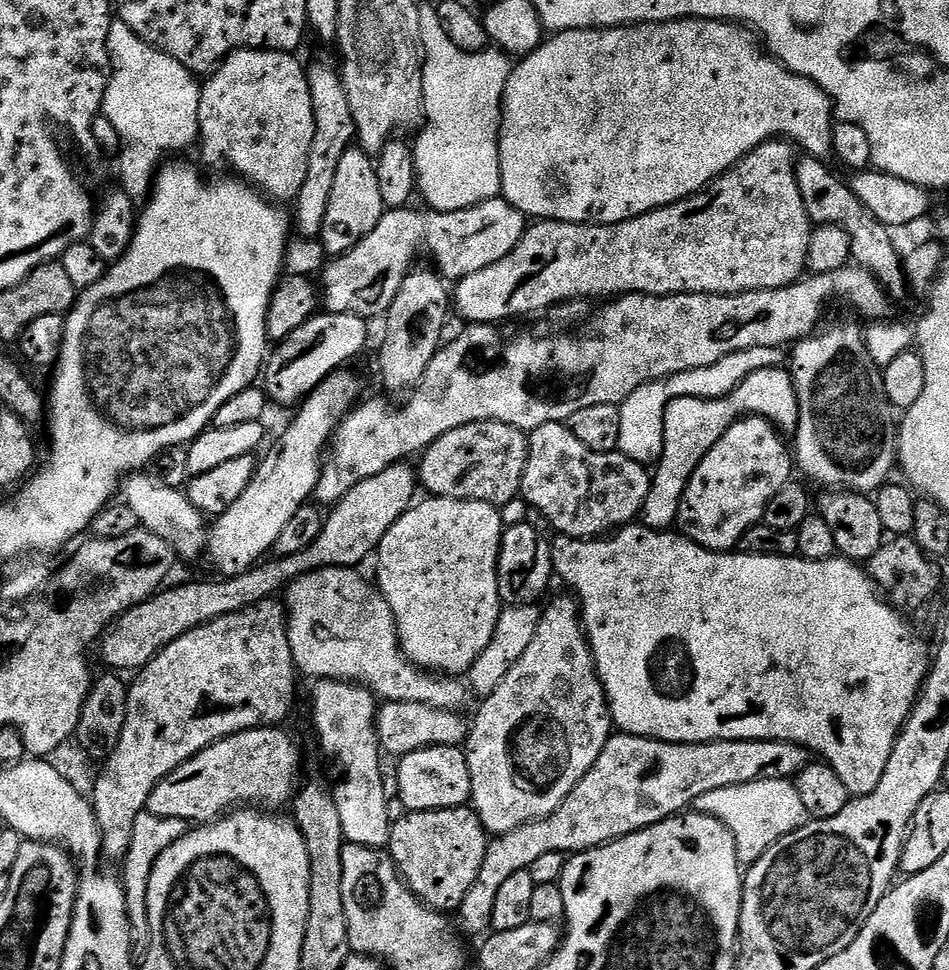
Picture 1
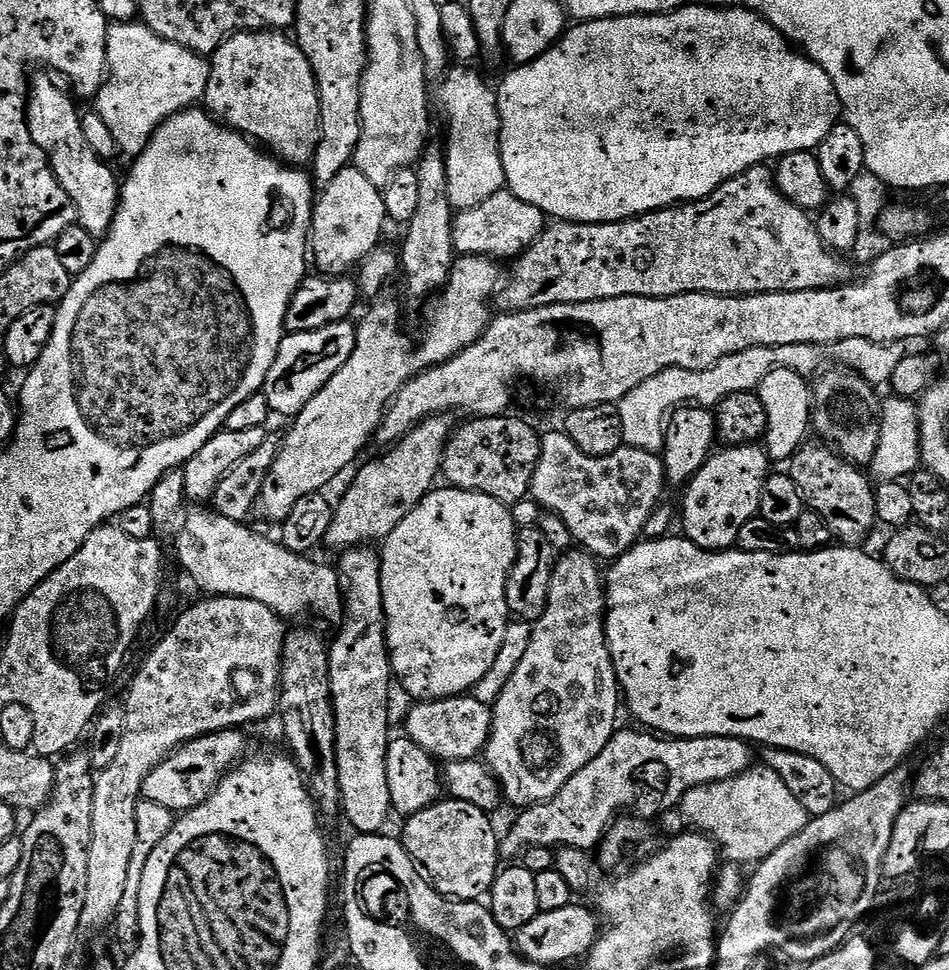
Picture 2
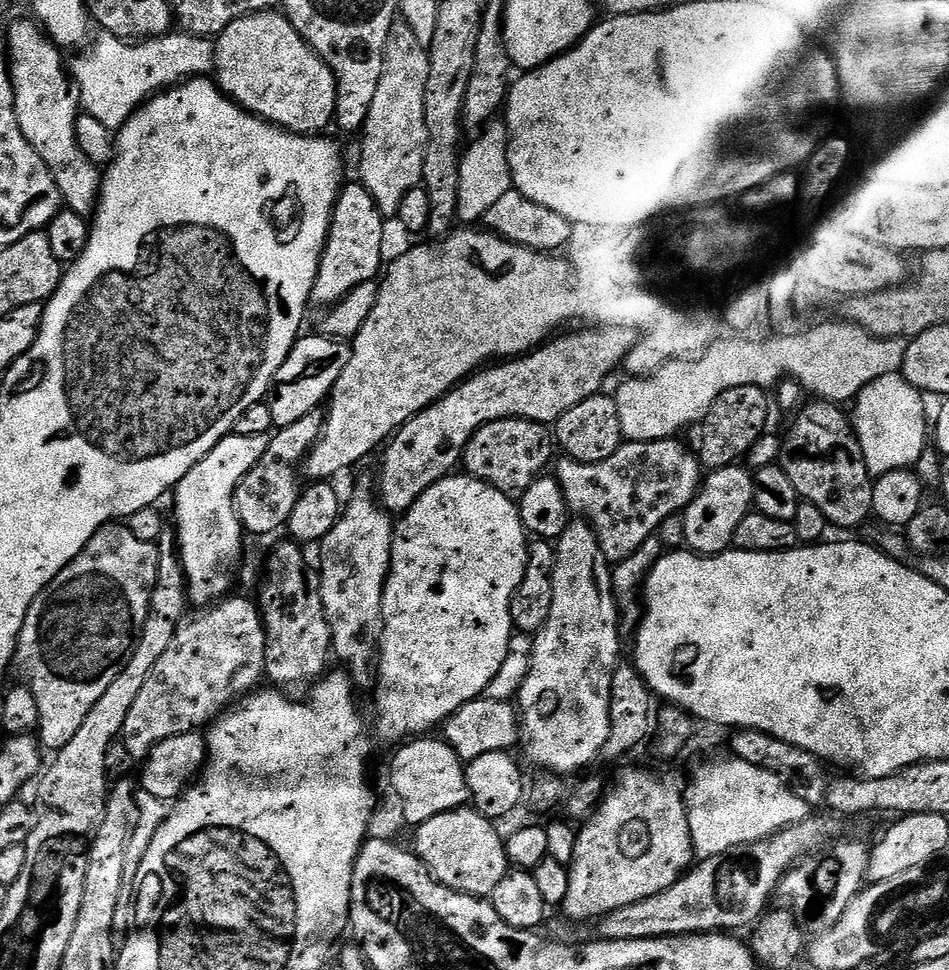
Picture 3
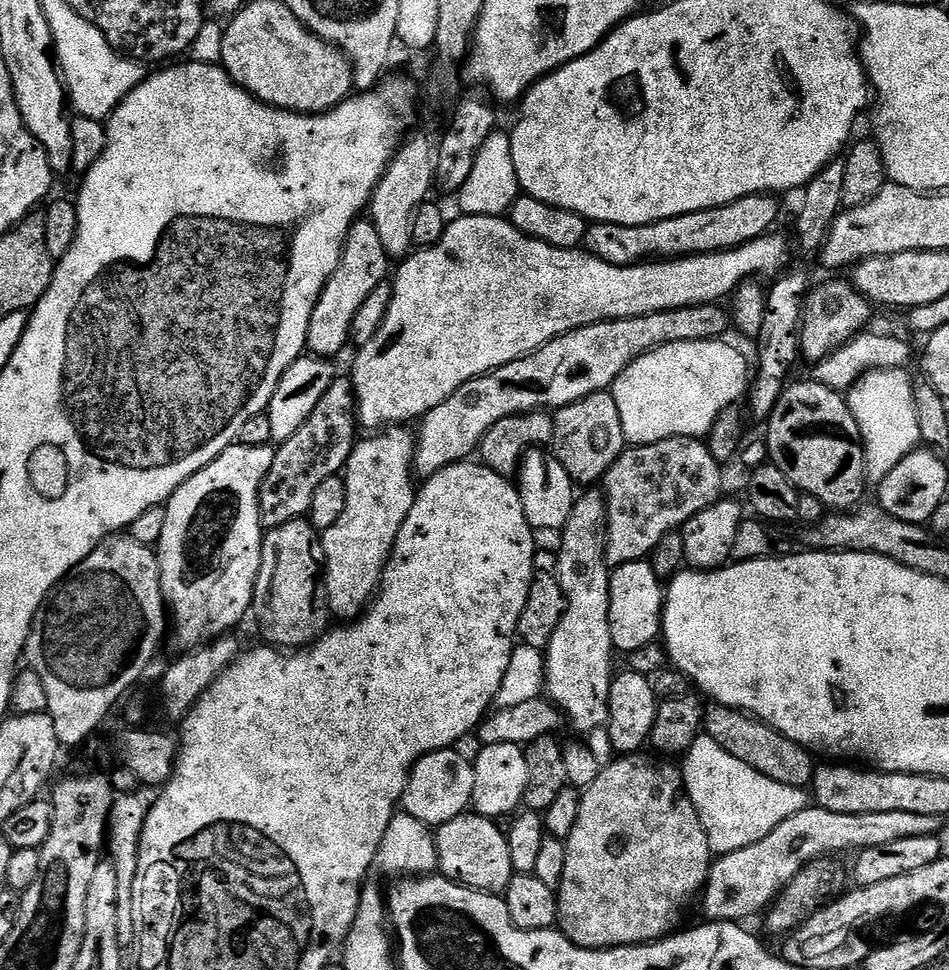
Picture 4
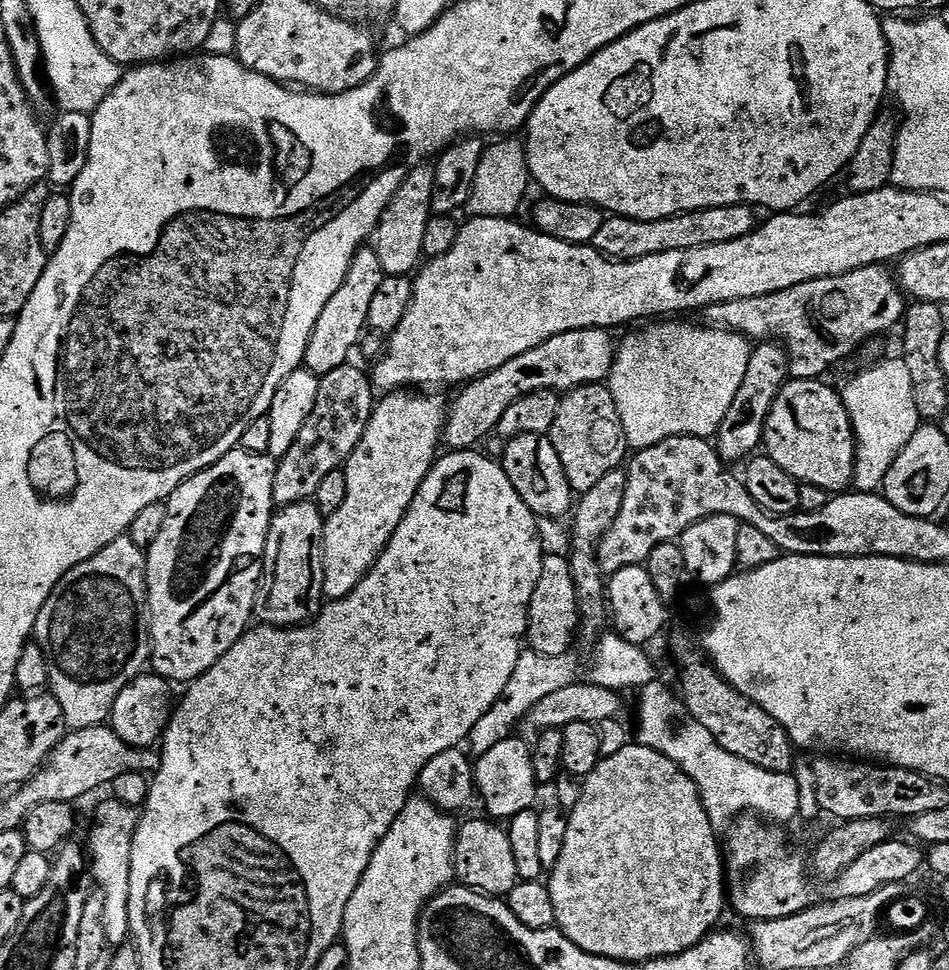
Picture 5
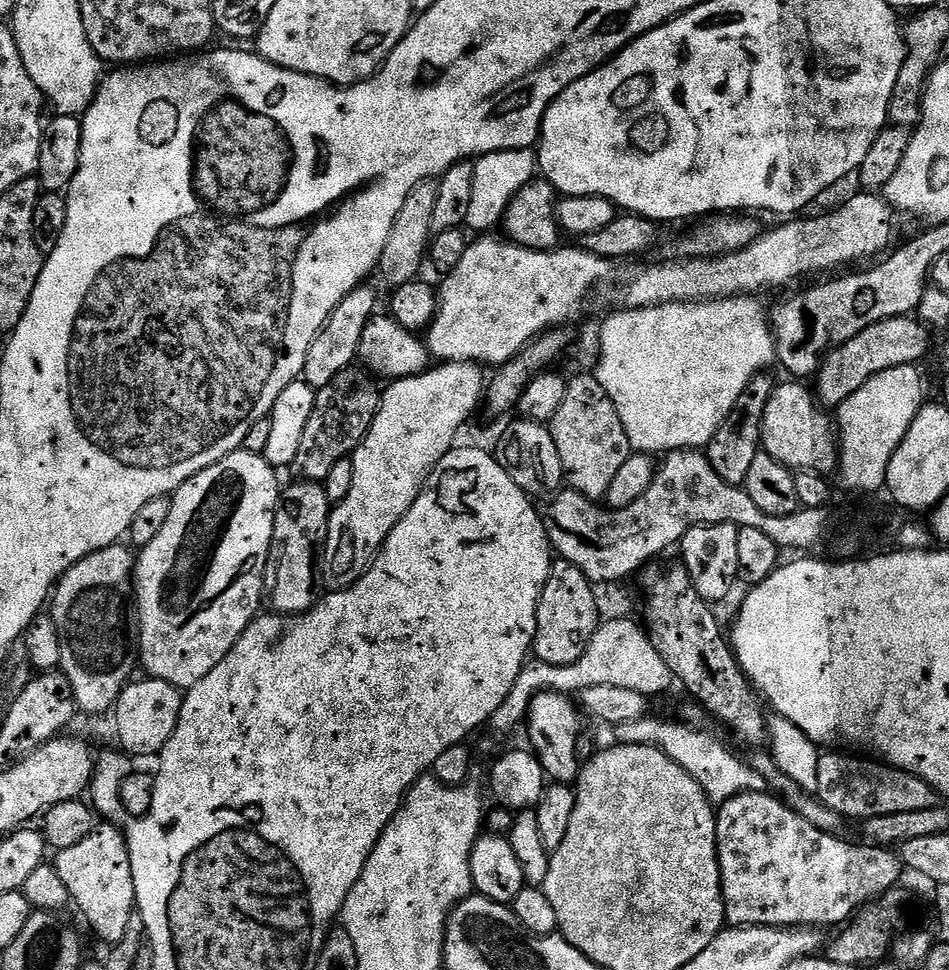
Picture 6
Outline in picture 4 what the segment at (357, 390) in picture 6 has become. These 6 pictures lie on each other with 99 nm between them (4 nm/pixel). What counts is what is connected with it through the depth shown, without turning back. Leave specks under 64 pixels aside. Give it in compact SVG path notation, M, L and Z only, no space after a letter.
M348 378L332 381L330 390L322 394L322 402L314 406L314 414L298 426L298 431L276 448L274 466L266 474L260 487L260 523L265 529L286 526L286 522L305 519L310 510L310 498L326 478L345 471L353 448L358 443L356 391Z

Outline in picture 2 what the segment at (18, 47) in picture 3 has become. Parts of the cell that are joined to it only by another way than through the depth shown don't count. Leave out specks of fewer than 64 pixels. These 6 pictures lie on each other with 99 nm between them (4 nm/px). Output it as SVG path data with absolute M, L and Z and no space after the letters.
M40 70L37 73L37 76L35 73L31 77L28 86L28 129L36 145L48 155L48 165L54 170L54 178L58 178L58 186L62 186L62 190L66 190L66 195L70 197L70 202L74 202L76 223L82 230L86 230L86 234L90 234L99 242L108 235L110 226L114 222L114 214L120 205L121 181L118 176L116 180L115 174L112 173L113 165L107 160L98 158L94 150L86 146L86 138L82 134L80 125L82 112L81 109L76 109L77 101L70 95L69 89L63 83L55 84L51 80L53 77L47 71Z

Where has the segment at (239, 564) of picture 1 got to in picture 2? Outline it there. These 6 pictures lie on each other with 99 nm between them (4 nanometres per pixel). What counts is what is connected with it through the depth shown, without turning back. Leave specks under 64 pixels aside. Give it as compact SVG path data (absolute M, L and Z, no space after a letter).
M460 256L453 263L452 272L448 275L448 282L439 293L440 300L433 299L428 312L424 316L424 333L420 341L411 348L400 333L400 308L396 304L376 304L364 316L364 321L356 324L356 345L354 354L346 358L346 366L310 398L310 402L291 421L292 429L280 440L280 448L276 451L274 462L266 474L266 482L262 482L260 491L259 511L264 511L268 520L282 522L294 510L294 505L307 496L314 496L325 491L324 487L335 478L339 472L351 469L357 463L356 455L375 437L376 431L384 417L388 403L398 394L398 390L427 368L436 364L444 364L454 358L466 346L476 343L482 333L488 329L494 312L488 309L488 303L493 303L498 292L496 284L497 261L486 256Z

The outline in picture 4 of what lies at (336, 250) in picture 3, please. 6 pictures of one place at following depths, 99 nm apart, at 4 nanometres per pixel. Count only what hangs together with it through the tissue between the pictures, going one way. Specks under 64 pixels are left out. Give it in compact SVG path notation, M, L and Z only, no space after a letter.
M371 219L357 220L344 239L344 249L338 266L334 274L330 274L314 306L314 314L310 314L306 348L311 355L333 358L332 356L338 355L344 347L349 346L354 316L361 309L366 298L377 289L378 284L389 279L388 264L390 264L390 258L382 246L382 238L378 238L378 230Z

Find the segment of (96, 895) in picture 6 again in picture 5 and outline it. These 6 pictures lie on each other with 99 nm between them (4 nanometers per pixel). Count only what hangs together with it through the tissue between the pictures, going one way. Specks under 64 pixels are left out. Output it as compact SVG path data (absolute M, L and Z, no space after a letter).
M114 798L96 812L96 825L86 839L86 852L90 857L90 876L96 879L98 895L104 899L104 925L106 938L113 946L120 946L129 939L130 926L130 868L132 843L138 834L137 809L126 806Z

